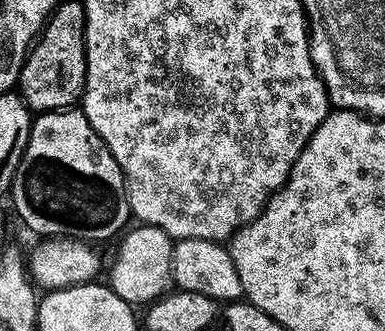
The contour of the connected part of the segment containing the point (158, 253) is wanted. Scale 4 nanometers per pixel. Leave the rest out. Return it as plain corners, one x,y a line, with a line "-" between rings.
139,224
136,227
136,230
128,229
118,239
119,247
115,250
111,271
105,278
113,292
122,300
127,301
131,307
143,308
156,302
172,289
171,247
173,239
156,226

